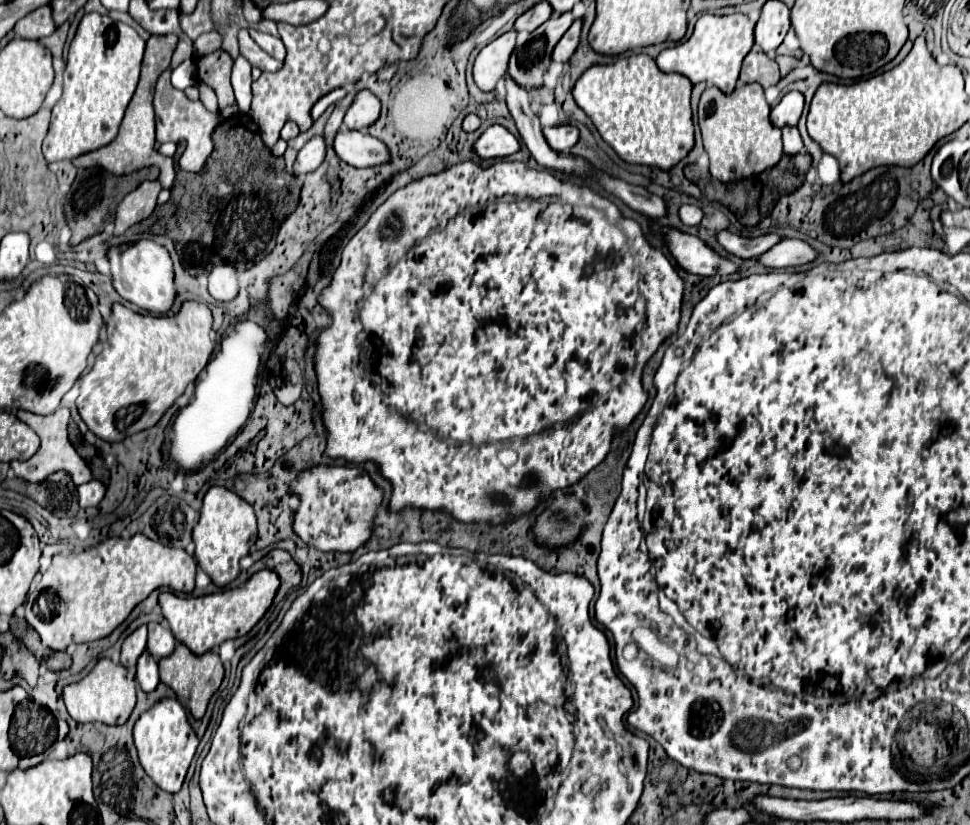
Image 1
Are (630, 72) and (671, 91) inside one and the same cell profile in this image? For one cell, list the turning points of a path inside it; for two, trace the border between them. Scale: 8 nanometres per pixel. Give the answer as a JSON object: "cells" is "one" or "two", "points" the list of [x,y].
{"cells":"one","points":[[644,81],[655,79],[672,88]]}

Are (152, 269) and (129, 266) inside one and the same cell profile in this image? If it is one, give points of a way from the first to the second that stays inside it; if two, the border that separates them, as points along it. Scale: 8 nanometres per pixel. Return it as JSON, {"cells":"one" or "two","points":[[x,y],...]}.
{"cells":"one","points":[[142,276]]}

